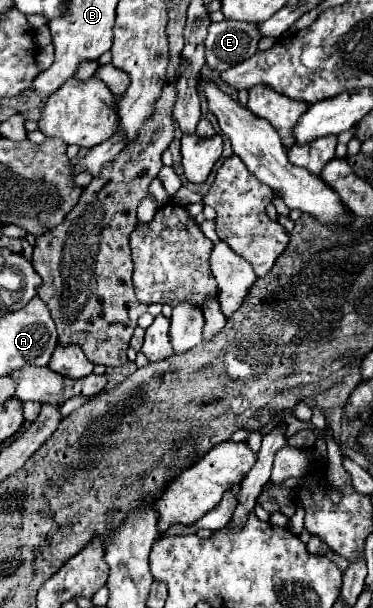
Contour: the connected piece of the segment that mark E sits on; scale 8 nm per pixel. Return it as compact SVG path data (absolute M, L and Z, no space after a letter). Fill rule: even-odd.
M222 20L208 26L208 36L204 40L206 66L210 70L224 72L242 60L256 54L262 34L256 24Z

